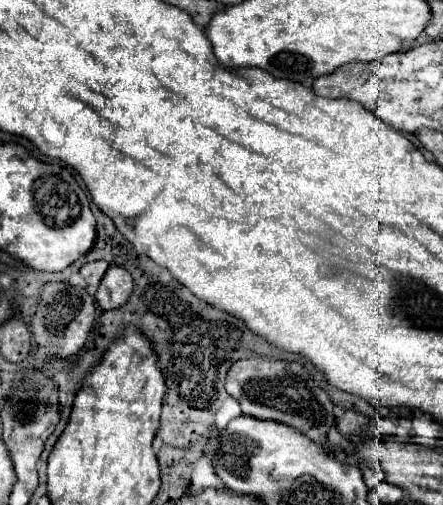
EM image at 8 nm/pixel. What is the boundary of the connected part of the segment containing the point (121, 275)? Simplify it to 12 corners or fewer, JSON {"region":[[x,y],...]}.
{"region":[[111,265],[97,287],[101,309],[115,309],[129,299],[133,279]]}

